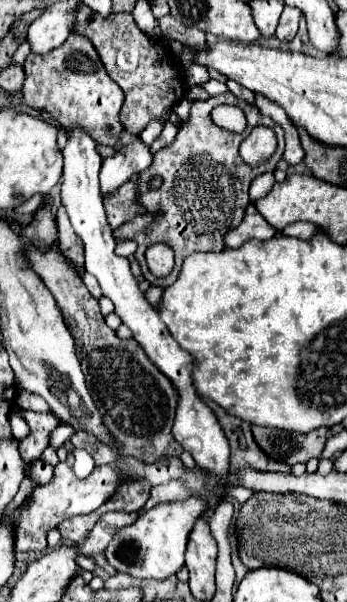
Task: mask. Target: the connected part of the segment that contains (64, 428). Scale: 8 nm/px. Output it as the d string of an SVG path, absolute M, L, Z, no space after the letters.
M60 425L60 427L56 427L56 431L54 431L52 437L50 437L50 445L54 445L54 449L58 449L62 443L66 443L66 441L70 439L72 433L74 433L74 429L68 427L68 425Z

